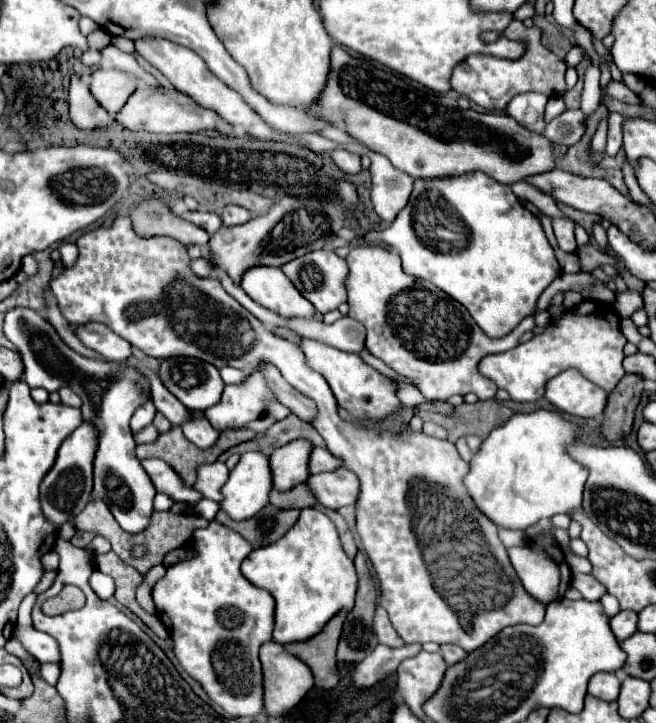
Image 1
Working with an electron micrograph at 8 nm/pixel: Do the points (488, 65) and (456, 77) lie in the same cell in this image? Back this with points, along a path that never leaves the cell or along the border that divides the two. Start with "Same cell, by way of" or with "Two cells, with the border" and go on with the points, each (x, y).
Same cell, by way of (498, 71), (496, 81), (471, 84)

